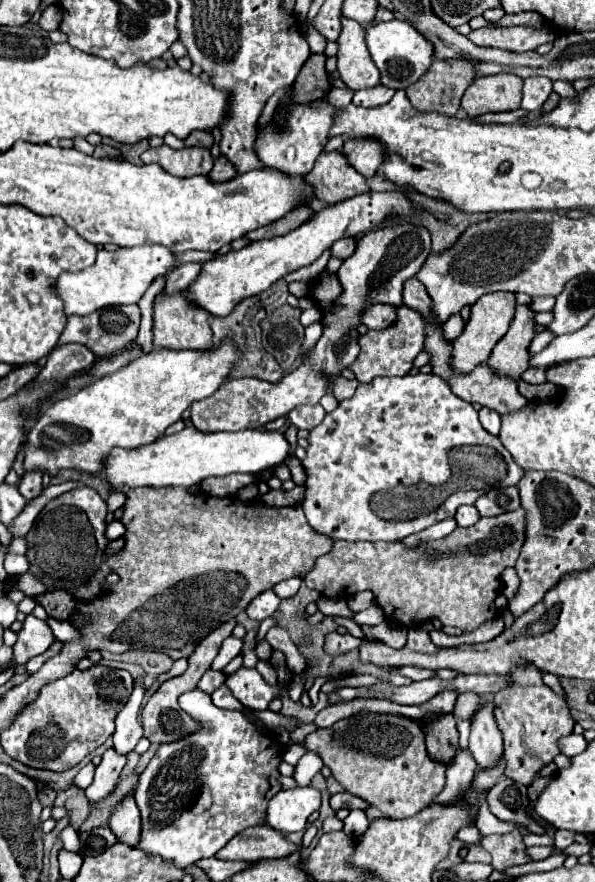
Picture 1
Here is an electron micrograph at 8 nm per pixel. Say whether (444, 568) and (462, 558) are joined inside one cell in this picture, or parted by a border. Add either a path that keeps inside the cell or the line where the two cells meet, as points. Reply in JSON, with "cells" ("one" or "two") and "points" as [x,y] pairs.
{"cells":"one","points":[[452,562]]}

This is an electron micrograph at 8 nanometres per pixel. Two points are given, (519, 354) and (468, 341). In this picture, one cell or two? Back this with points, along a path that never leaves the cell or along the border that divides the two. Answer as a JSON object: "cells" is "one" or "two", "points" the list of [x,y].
{"cells":"two","points":[[486,362],[497,342],[507,333],[515,317],[518,305]]}

